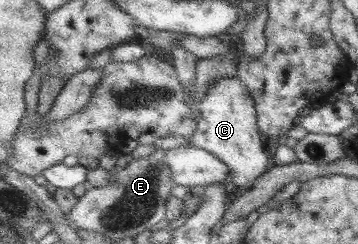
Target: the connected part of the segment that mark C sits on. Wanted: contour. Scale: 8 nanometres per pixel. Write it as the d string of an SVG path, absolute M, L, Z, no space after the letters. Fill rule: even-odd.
M236 77L218 78L205 87L196 127L188 137L196 146L215 155L228 168L228 179L240 189L250 189L253 181L272 164L260 141L252 98Z

